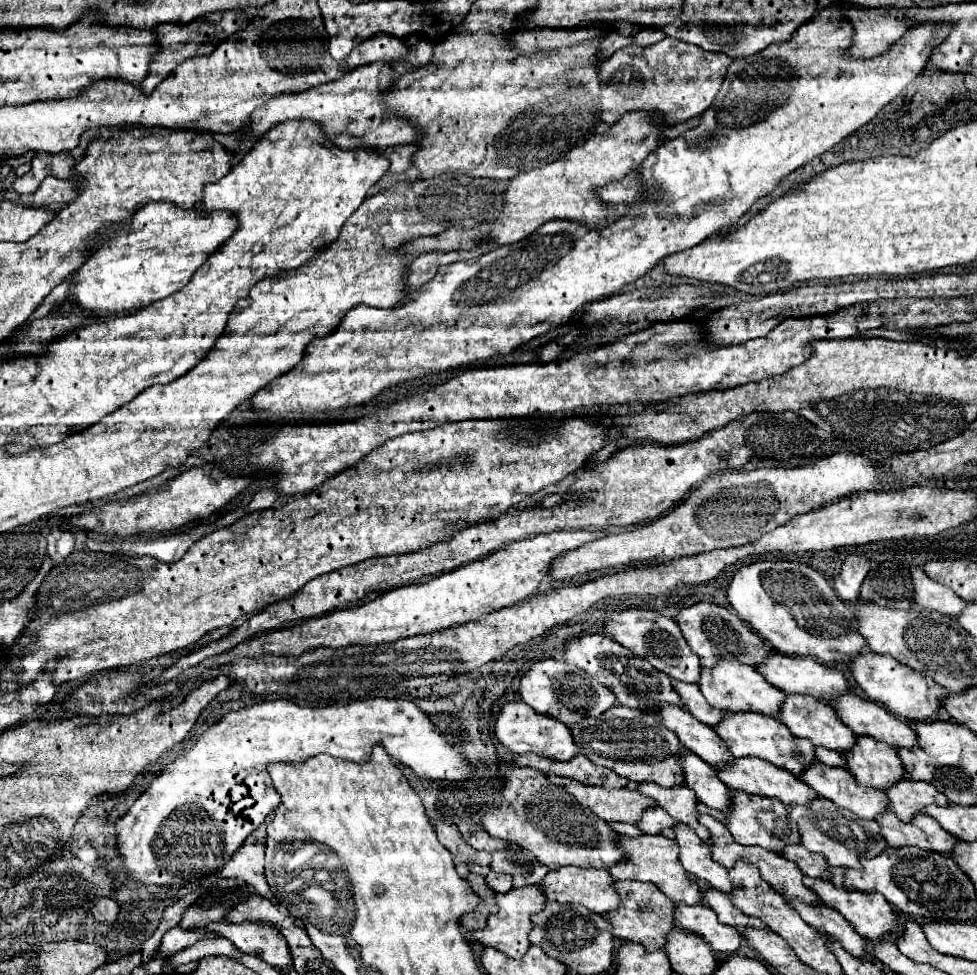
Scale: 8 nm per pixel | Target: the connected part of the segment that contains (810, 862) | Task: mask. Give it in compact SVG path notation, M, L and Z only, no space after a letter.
M791 845L791 847L783 847L779 851L781 857L791 859L803 873L815 877L823 877L823 879L831 879L831 873L827 871L827 863L823 863L821 855L815 855L811 851L807 851L803 845Z

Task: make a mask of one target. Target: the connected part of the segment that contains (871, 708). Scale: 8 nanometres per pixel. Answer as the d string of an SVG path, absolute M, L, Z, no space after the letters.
M843 693L829 703L839 719L855 733L855 735L871 735L877 741L885 741L893 747L909 749L915 745L915 735L909 723L889 713L885 707L861 699L853 693Z

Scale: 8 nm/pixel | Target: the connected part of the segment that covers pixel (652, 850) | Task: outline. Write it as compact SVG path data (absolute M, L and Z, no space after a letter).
M619 835L619 845L623 851L623 859L617 861L613 867L609 867L609 875L617 879L635 879L635 881L651 881L657 885L659 891L663 891L673 903L687 903L695 905L701 901L701 891L695 883L689 881L687 871L679 863L679 847L673 839L667 839L663 835L639 835L639 837L629 837L629 835Z

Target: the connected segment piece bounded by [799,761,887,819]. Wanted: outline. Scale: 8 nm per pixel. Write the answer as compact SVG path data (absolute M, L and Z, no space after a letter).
M811 761L805 767L805 771L799 773L799 779L805 785L813 787L813 791L817 791L817 795L821 795L825 799L831 799L835 805L839 805L843 809L853 811L861 819L875 819L879 813L883 813L887 809L887 797L885 797L885 793L881 789L857 785L853 775L849 775L849 771L843 769L843 767L829 767L825 763L821 763L821 761Z

